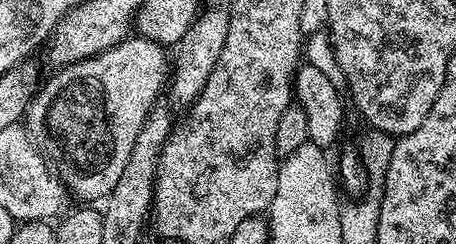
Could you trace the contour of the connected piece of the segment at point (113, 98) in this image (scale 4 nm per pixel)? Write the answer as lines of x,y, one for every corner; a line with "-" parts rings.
138,35
132,36
130,39
122,41
120,45
115,45
112,49
107,49
104,53
99,53
96,57
90,57
84,61
79,61
76,65
69,65
58,70
56,77
51,77
47,82
42,82
41,88
36,92
31,99
31,104
27,106
25,114
25,128
28,133
32,134
34,140
39,143
44,143
50,137
63,137
63,154
60,155
59,169
57,165
57,173
64,185
72,194
75,193
80,197
80,202
95,203
95,200
105,199
113,191
113,187
117,187
117,179
121,179
121,171
125,171
125,163
129,159
129,151
133,151
133,143
137,139
137,135
141,131
141,127
145,123
145,119
149,115
156,101
160,100
162,91
169,81
169,57
165,54
164,46
158,45
156,41
146,41
145,38

